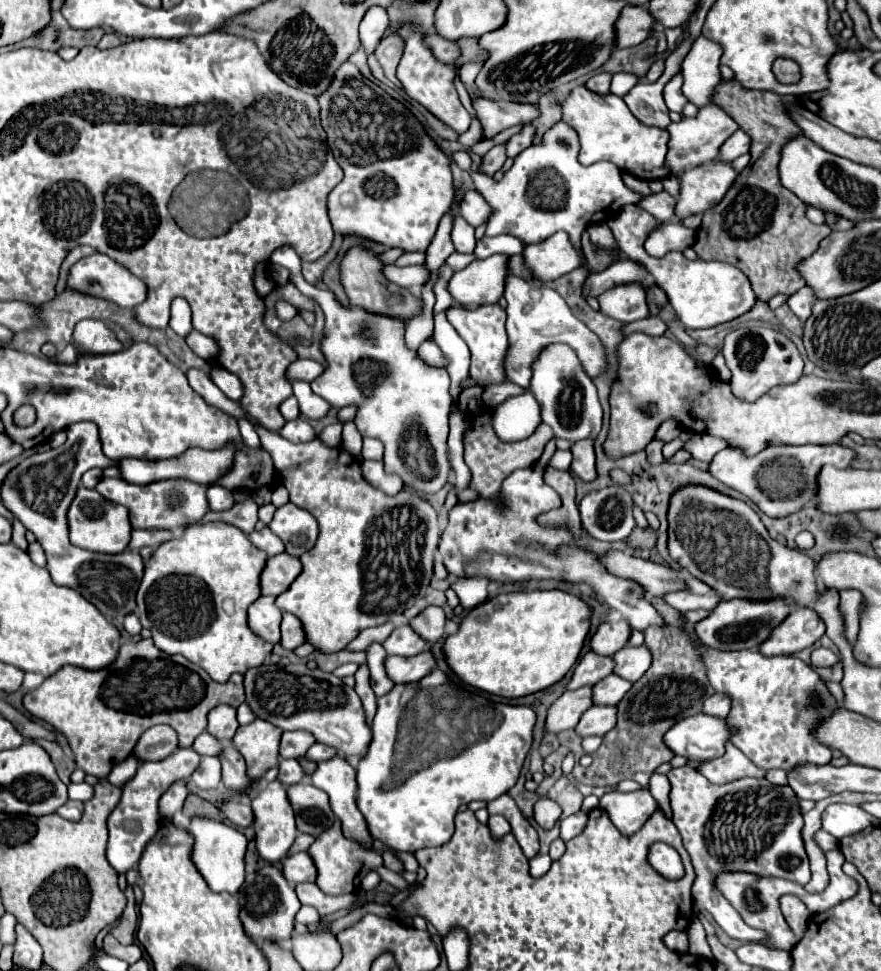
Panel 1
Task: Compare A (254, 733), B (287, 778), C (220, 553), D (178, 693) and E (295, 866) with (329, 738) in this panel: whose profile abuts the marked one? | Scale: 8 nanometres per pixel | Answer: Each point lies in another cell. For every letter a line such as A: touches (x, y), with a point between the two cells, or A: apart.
A: touches (271, 723)
B: apart
C: touches (254, 666)
D: touches (243, 688)
E: apart

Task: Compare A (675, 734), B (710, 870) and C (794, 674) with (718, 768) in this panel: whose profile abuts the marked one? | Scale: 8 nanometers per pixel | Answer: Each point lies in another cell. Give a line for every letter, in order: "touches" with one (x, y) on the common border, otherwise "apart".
A: touches (720, 755)
B: touches (727, 782)
C: touches (747, 756)

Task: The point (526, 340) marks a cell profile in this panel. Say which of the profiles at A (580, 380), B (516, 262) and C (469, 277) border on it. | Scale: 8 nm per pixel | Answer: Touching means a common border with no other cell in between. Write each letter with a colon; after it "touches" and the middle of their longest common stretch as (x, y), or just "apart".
A: touches (571, 349)
B: touches (522, 278)
C: touches (505, 285)

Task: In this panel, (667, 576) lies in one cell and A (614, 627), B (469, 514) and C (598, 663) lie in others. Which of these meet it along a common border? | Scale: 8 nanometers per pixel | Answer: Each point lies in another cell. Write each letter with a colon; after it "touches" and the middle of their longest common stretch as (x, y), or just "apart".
A: apart
B: touches (624, 577)
C: apart

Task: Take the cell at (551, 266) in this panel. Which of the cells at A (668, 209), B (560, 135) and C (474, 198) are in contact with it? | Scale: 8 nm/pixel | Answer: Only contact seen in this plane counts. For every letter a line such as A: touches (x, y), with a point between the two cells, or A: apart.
A: apart
B: touches (552, 235)
C: apart

